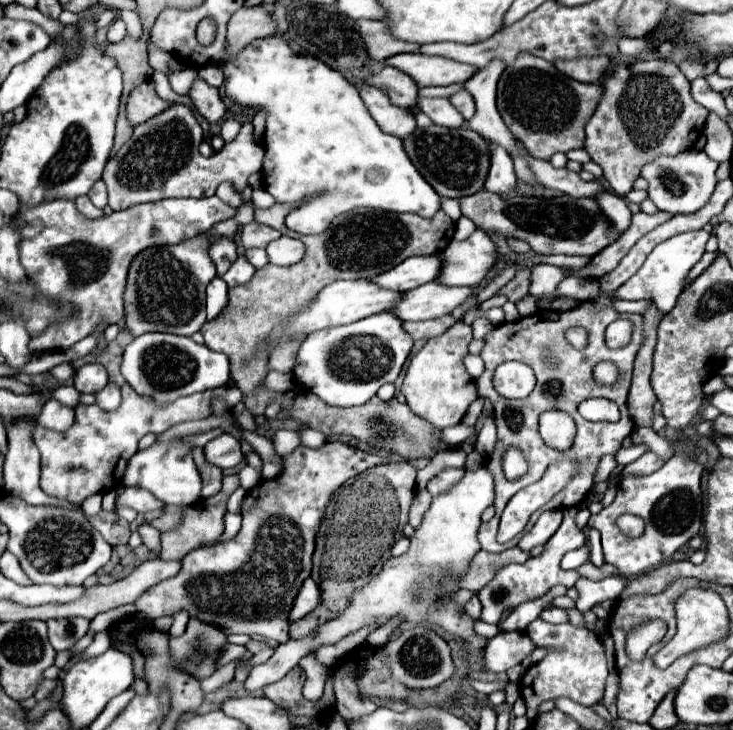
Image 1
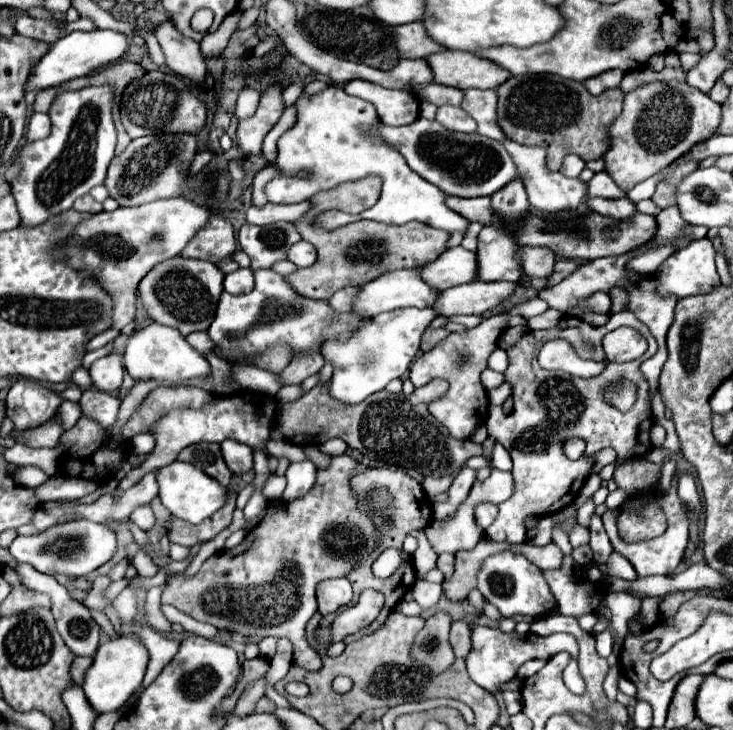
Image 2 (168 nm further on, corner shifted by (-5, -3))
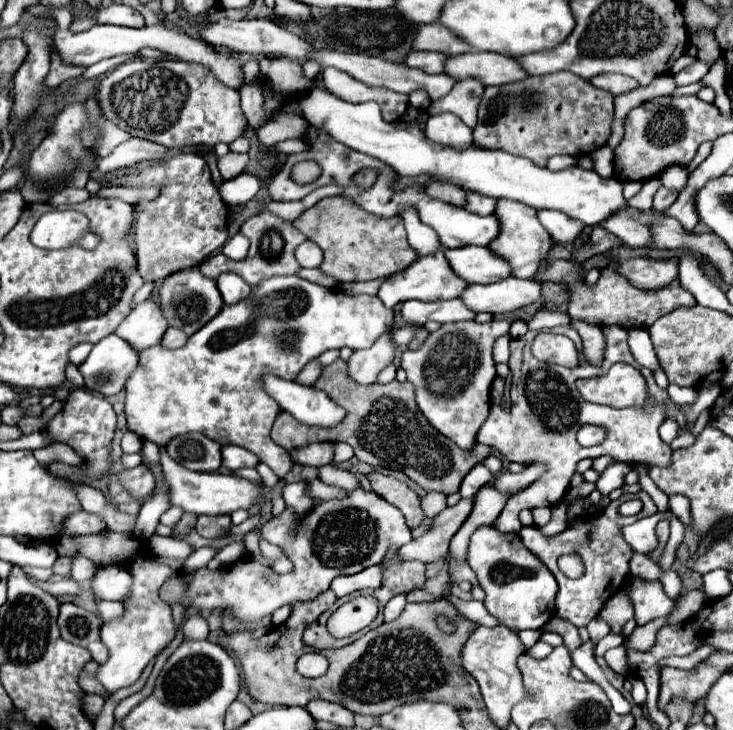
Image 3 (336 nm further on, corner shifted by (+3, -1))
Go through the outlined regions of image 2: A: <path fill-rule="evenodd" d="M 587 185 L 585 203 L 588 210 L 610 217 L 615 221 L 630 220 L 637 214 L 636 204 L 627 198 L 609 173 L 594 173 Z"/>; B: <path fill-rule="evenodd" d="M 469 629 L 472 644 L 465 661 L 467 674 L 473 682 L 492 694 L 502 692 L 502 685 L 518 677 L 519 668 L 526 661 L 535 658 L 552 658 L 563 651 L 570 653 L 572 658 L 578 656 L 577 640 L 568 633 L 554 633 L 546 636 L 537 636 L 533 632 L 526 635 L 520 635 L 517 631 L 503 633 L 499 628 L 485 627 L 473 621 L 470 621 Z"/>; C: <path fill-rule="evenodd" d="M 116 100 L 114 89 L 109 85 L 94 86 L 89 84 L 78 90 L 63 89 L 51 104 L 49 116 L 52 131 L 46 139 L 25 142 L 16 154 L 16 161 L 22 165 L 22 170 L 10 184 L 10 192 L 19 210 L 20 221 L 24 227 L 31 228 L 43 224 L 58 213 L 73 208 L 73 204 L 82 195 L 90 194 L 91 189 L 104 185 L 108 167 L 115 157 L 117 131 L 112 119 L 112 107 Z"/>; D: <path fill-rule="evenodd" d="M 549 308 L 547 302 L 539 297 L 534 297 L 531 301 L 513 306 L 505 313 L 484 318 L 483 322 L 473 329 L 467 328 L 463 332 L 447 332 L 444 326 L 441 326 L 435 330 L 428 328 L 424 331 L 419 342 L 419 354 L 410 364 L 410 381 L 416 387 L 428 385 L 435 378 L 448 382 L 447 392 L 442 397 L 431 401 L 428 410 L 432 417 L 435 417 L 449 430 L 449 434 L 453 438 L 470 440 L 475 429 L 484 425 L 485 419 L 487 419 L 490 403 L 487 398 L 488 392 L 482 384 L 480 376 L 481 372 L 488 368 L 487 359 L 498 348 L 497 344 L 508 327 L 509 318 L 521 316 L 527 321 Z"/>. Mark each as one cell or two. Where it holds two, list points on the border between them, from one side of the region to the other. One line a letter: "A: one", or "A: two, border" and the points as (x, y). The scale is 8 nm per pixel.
A: two, border (625, 197), (609, 199), (594, 196), (585, 200)
B: one
C: one
D: two, border (450, 332), (437, 344), (419, 353)

